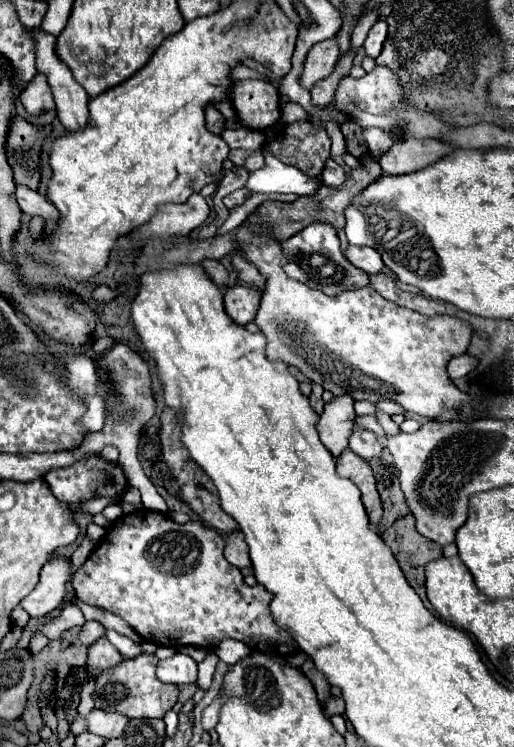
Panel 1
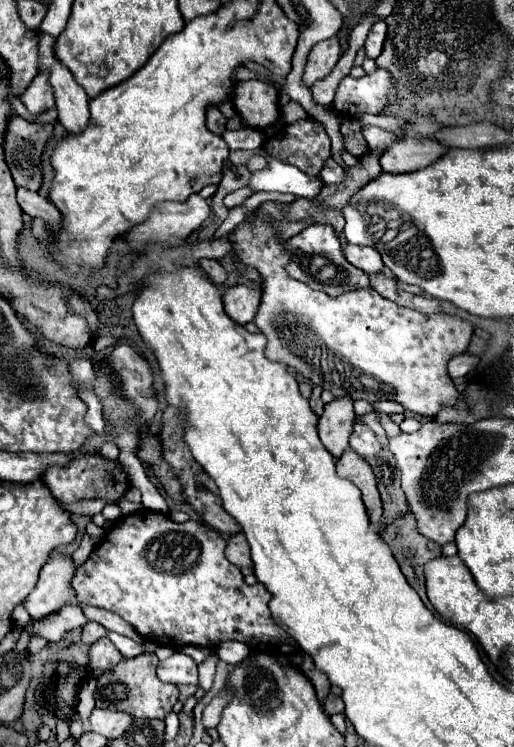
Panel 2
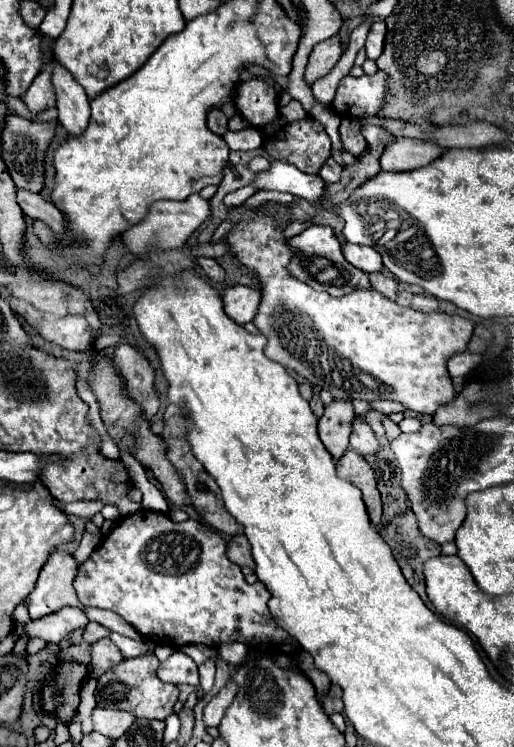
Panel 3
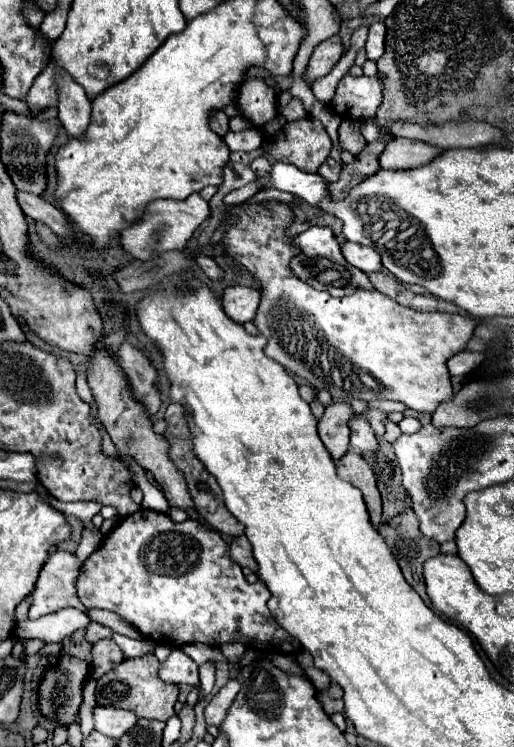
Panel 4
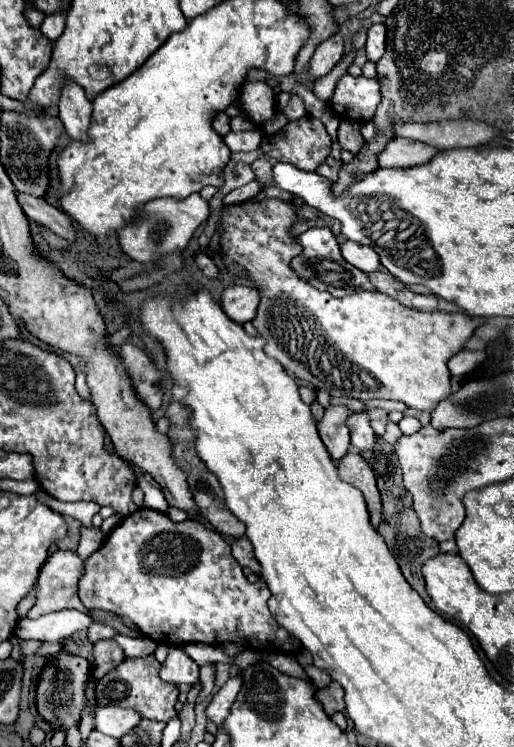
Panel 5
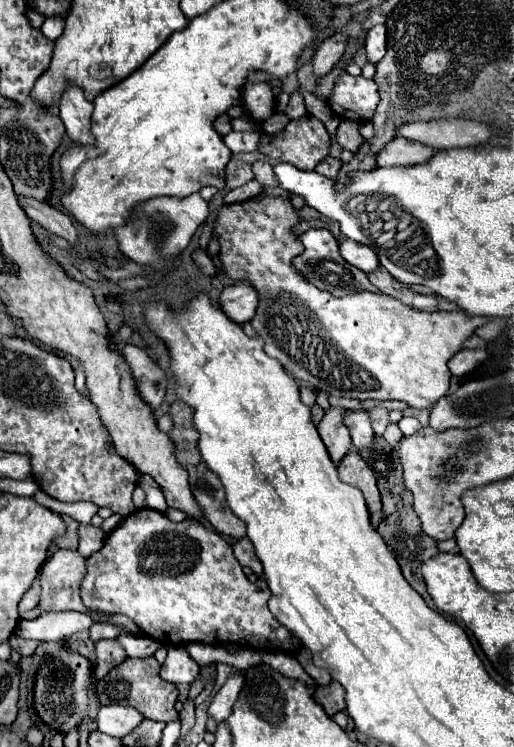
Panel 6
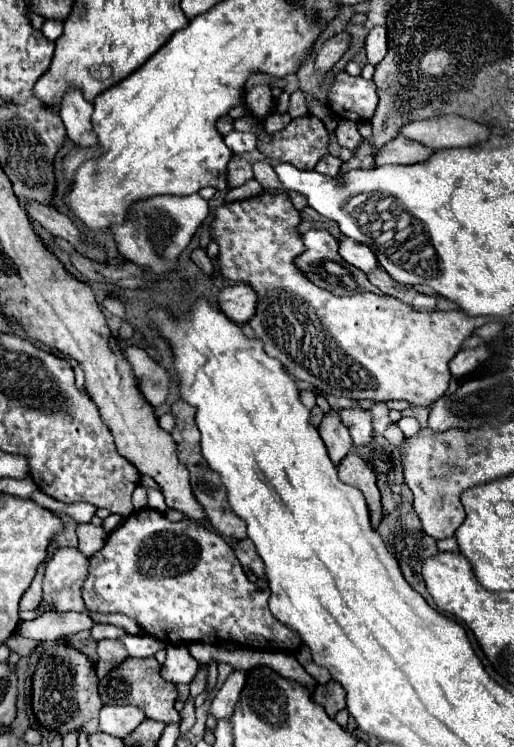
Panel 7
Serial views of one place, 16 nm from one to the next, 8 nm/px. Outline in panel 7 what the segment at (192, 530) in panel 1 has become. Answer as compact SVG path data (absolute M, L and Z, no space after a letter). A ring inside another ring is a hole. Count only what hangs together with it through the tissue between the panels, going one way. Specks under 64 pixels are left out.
M142 508L132 512L120 528L110 532L104 548L90 556L88 576L82 586L82 598L88 612L112 614L120 612L138 622L144 634L154 636L164 644L240 644L242 648L260 652L290 652L296 654L300 638L280 624L268 610L270 588L266 580L250 582L234 556L234 550L214 530L192 522L170 522L164 514Z

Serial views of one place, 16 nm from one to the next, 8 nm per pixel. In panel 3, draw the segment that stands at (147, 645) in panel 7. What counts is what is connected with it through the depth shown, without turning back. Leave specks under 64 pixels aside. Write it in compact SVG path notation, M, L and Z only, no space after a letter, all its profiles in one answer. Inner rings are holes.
M110 632L108 638L110 638L118 648L120 648L120 652L122 652L124 658L136 658L136 656L142 656L142 654L148 652L144 640L136 642L136 640L126 638L126 636L120 636L120 634L116 634L116 632Z

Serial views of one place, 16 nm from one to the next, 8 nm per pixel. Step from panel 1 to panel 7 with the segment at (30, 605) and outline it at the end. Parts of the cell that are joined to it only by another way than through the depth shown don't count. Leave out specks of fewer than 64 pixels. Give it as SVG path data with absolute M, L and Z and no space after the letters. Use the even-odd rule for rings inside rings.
M58 548L58 552L52 556L52 560L46 564L46 570L44 570L40 610L26 612L22 618L24 620L34 620L42 612L42 608L46 608L46 610L54 608L58 612L64 612L64 610L86 612L86 606L84 606L82 596L80 596L80 588L82 588L82 582L84 582L86 574L88 574L88 558L82 556L78 552L78 548Z

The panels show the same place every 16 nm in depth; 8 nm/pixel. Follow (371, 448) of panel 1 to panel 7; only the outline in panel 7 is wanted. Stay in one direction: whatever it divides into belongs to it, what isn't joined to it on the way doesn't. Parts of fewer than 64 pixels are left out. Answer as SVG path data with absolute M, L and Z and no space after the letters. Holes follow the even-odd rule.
M346 408L342 414L344 426L348 426L350 436L354 440L354 446L368 446L372 442L372 424L370 424L370 412L362 408Z

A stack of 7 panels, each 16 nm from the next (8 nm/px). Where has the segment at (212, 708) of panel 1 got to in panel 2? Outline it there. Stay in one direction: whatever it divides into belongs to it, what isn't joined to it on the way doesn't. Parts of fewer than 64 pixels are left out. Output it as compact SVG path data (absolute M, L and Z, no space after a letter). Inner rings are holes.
M220 692L206 708L204 708L204 714L202 714L202 724L204 724L204 728L206 730L210 730L210 728L214 728L220 720L220 712L222 712L222 708L224 708L224 702L228 700L228 694L226 692Z

